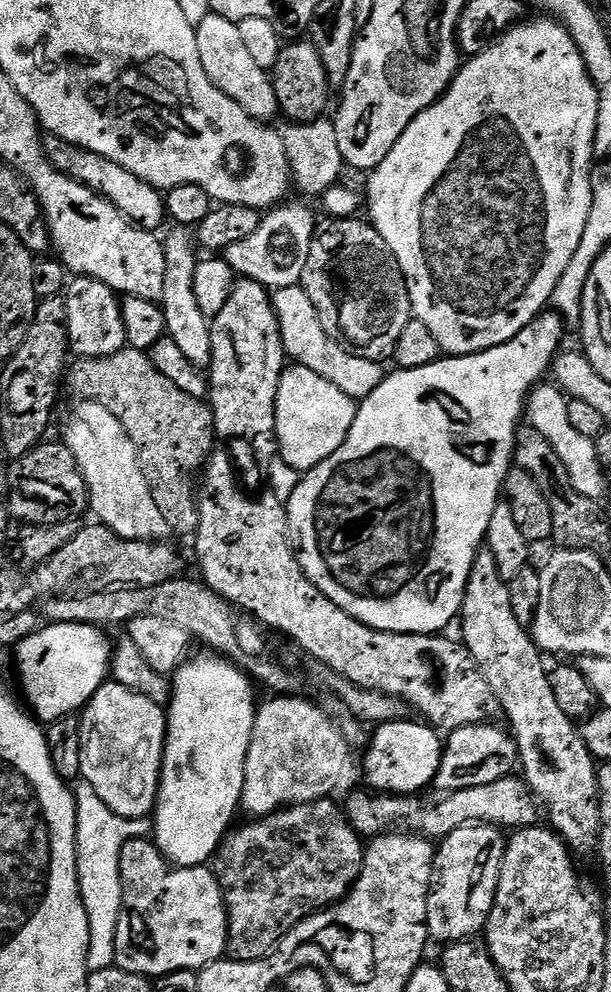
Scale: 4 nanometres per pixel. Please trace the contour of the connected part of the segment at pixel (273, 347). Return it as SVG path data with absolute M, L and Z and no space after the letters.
M237 279L226 306L211 317L210 323L210 407L217 437L221 441L245 440L252 447L257 462L267 466L278 452L276 399L286 367L284 343L269 289L258 281Z

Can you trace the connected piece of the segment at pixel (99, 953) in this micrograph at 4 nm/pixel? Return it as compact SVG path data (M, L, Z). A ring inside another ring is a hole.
M80 782L75 785L76 797L76 865L82 902L90 922L90 946L88 947L89 973L106 970L116 962L116 935L120 925L120 911L124 908L124 887L120 873L122 846L149 831L147 819L127 820L114 814L94 794L94 786Z

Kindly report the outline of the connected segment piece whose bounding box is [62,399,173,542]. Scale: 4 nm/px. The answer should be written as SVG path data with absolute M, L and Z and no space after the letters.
M81 399L68 416L62 442L74 454L88 487L90 512L99 523L127 540L164 542L173 535L172 527L162 518L158 502L146 482L140 455L122 422L96 400Z

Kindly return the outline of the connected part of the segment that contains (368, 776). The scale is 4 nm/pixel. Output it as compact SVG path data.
M408 718L393 720L391 724L379 725L373 736L371 733L363 749L364 780L369 789L380 794L406 796L423 793L427 789L424 787L435 781L444 753L441 733L427 723L411 724L410 721Z

